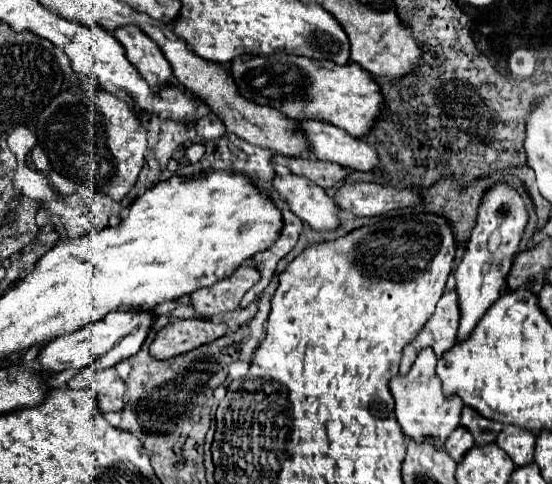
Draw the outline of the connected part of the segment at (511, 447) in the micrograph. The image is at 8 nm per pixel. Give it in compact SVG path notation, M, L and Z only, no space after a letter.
M504 425L496 437L496 443L512 457L518 467L534 461L534 433L516 429L516 425Z

